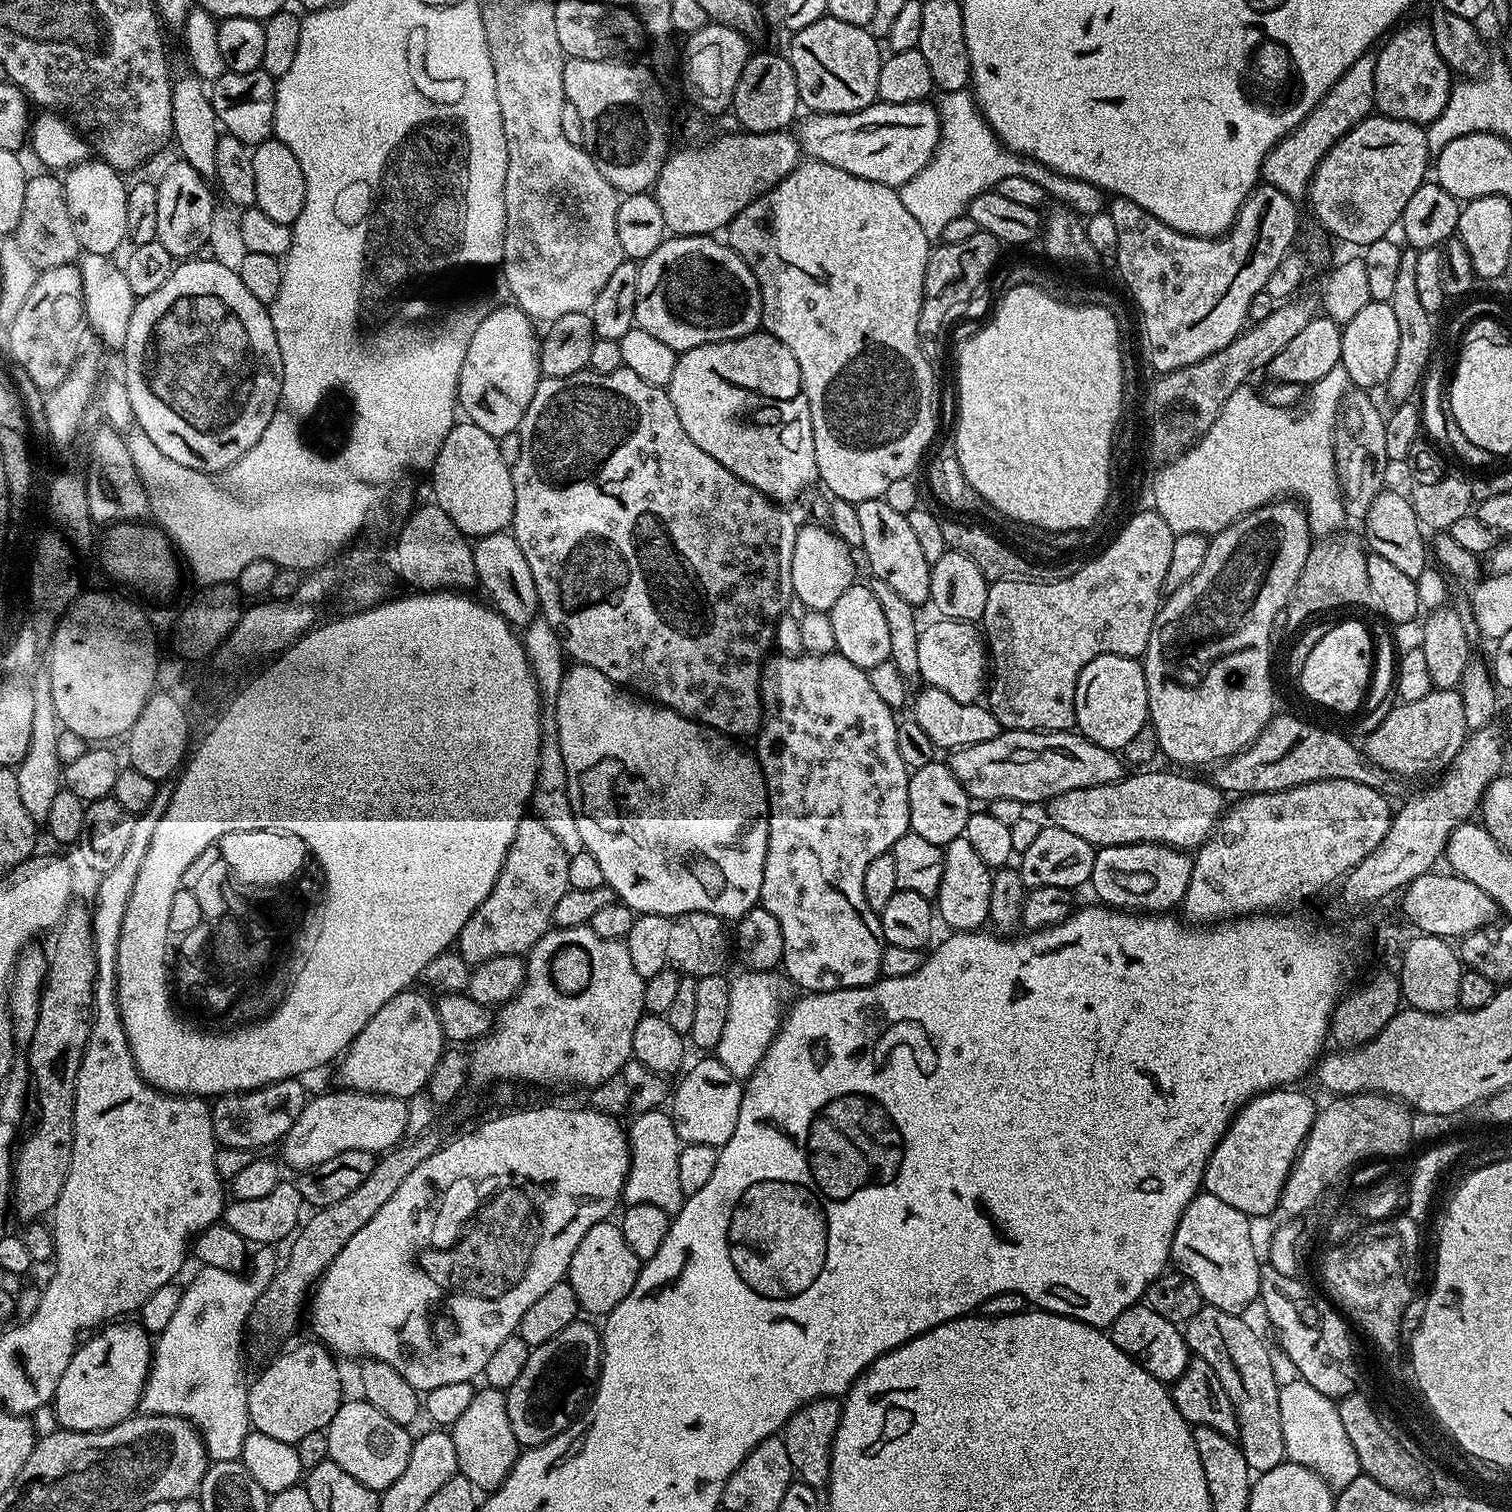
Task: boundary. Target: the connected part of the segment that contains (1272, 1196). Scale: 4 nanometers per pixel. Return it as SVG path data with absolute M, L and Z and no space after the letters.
M1281 1086L1253 1096L1228 1125L1228 1132L1210 1154L1204 1171L1203 1191L1222 1198L1234 1210L1242 1210L1250 1218L1268 1216L1279 1209L1280 1199L1296 1155L1310 1134L1310 1126L1318 1111L1304 1092L1292 1086Z

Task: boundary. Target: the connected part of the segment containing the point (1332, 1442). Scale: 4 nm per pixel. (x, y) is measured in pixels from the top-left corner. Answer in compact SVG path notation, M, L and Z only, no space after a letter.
M1292 1378L1289 1384L1280 1384L1278 1414L1282 1414L1284 1454L1291 1463L1314 1470L1336 1490L1361 1476L1358 1454L1354 1454L1354 1446L1350 1446L1350 1438L1346 1438L1346 1426L1342 1426L1340 1410L1333 1397L1314 1390L1310 1382Z

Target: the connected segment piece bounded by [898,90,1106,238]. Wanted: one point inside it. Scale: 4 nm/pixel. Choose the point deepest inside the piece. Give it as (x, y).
(969, 160)

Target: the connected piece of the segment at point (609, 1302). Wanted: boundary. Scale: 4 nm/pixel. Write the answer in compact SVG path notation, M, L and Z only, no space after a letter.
M605 1222L590 1226L586 1230L586 1238L578 1242L578 1250L574 1250L574 1258L570 1258L566 1282L574 1290L581 1309L585 1313L593 1312L597 1318L608 1315L626 1294L636 1285L642 1262L630 1250L626 1238L622 1238L619 1223Z

